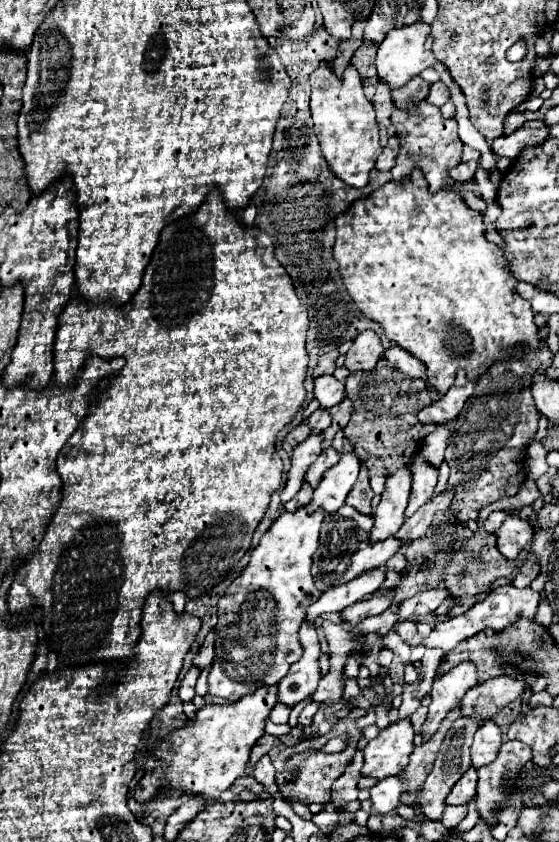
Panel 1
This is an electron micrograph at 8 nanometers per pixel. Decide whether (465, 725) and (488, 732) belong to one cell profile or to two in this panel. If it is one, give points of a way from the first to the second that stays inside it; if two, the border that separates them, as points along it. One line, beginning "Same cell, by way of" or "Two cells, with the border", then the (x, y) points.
Two cells, with the border (471, 767), (472, 761), (470, 756), (470, 746), (472, 745), (474, 734), (476, 734), (482, 722)

